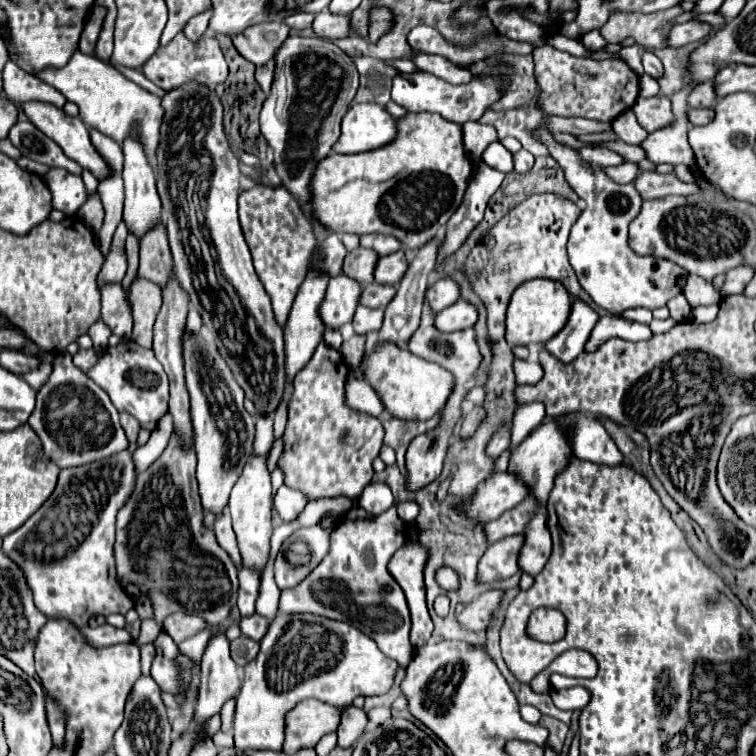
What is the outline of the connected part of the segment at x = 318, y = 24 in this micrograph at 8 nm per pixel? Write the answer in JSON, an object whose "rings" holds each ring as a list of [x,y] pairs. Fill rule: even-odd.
{"rings":[[[325,10],[325,12],[315,16],[313,30],[321,38],[331,38],[331,40],[349,38],[353,34],[351,16],[337,16],[337,14],[331,14]]]}

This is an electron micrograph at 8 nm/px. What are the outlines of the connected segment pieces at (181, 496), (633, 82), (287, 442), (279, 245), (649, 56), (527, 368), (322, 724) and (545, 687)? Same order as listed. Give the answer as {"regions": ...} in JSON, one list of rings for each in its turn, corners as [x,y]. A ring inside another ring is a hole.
{"regions":[[[[173,430],[163,454],[141,474],[137,474],[135,488],[127,502],[117,512],[117,540],[113,546],[117,578],[125,584],[137,584],[147,590],[147,598],[153,606],[153,618],[141,622],[141,634],[137,644],[153,642],[161,632],[163,620],[173,612],[189,612],[205,618],[209,626],[219,626],[229,618],[231,606],[237,602],[237,568],[227,552],[217,544],[215,534],[203,526],[203,508],[199,504],[197,480],[195,480],[195,448],[185,446],[181,436]]],[[[543,44],[532,52],[537,80],[537,108],[543,114],[579,116],[597,122],[613,122],[617,116],[633,108],[639,94],[639,76],[623,60],[577,58],[567,52]]],[[[321,340],[311,360],[293,378],[293,396],[287,404],[289,422],[277,468],[283,472],[283,484],[303,492],[309,502],[337,496],[357,502],[373,478],[371,462],[379,454],[385,432],[379,418],[347,406],[347,376],[343,356]]],[[[255,184],[239,196],[239,222],[253,256],[255,272],[271,296],[275,318],[281,326],[285,326],[299,286],[307,276],[309,258],[317,244],[313,224],[287,188],[271,188],[263,184]]],[[[643,48],[641,58],[643,58],[645,74],[649,74],[649,76],[653,76],[653,78],[657,78],[657,76],[661,76],[661,74],[663,74],[663,64],[659,62],[659,58],[657,58],[649,48]]],[[[515,360],[513,362],[515,370],[515,384],[537,384],[543,378],[543,366],[539,362],[529,362],[529,360]]],[[[303,700],[285,716],[283,752],[295,754],[299,748],[311,748],[327,732],[339,726],[339,708],[331,708],[319,700]]],[[[549,670],[539,672],[533,680],[531,680],[531,688],[535,692],[549,692]]]]}

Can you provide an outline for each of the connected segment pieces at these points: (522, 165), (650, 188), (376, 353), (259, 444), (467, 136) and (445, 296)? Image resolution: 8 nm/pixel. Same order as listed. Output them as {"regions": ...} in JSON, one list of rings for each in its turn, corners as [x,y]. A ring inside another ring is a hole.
{"regions":[[[[519,150],[517,154],[513,154],[513,164],[515,164],[515,172],[525,174],[533,168],[533,154],[529,154],[527,150]]],[[[655,170],[641,172],[635,178],[633,186],[639,190],[643,200],[665,198],[671,194],[695,194],[695,192],[699,192],[697,184],[685,184],[673,172],[671,174],[659,174]]],[[[381,344],[369,352],[365,380],[377,390],[383,406],[399,420],[429,420],[443,410],[447,398],[455,388],[455,378],[451,372],[439,364],[427,362],[407,348],[395,344]]],[[[269,416],[269,418],[257,420],[257,436],[253,442],[253,450],[257,456],[265,456],[271,444],[273,444],[273,418]]],[[[469,122],[469,124],[463,124],[461,128],[463,132],[463,146],[465,146],[465,152],[467,156],[475,162],[475,160],[481,160],[481,152],[497,140],[497,134],[491,126],[485,126],[485,124],[479,124],[479,122]]],[[[441,278],[433,284],[429,284],[425,292],[425,302],[433,312],[441,312],[443,308],[455,304],[459,300],[459,286],[453,280]]]]}

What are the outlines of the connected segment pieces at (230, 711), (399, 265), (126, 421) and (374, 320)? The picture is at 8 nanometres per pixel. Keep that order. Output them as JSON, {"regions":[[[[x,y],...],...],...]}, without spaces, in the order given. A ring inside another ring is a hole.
{"regions":[[[[230,699],[227,701],[221,709],[221,730],[228,732],[232,730],[233,727],[233,716],[235,713],[235,699]]],[[[397,250],[389,256],[381,256],[375,264],[375,282],[377,284],[397,284],[403,278],[403,272],[407,270],[405,250]]],[[[125,412],[121,414],[121,426],[123,426],[123,430],[125,430],[125,434],[127,434],[127,440],[129,440],[129,446],[131,446],[131,452],[137,448],[137,444],[135,444],[135,440],[137,440],[137,434],[139,434],[139,422],[137,420],[131,420],[131,416],[127,416]]],[[[359,306],[359,308],[355,310],[355,316],[353,316],[353,328],[355,328],[355,334],[377,332],[377,330],[381,328],[381,322],[383,322],[383,310],[381,310],[381,308],[371,310],[371,308]]]]}

